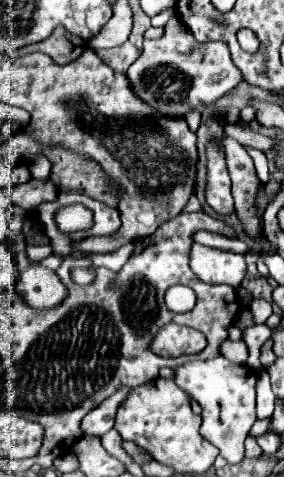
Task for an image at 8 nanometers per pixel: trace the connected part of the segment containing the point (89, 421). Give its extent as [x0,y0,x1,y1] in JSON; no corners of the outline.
[82,387,128,437]

